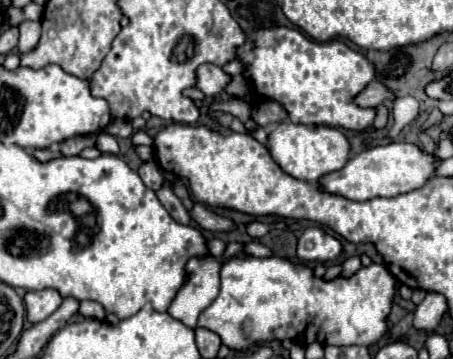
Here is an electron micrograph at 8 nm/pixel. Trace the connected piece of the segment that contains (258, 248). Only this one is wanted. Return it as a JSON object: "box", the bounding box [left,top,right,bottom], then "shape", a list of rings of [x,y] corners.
{"box":[244,242,272,256],"shape":[[[248,242],[248,244],[244,244],[244,254],[248,254],[248,256],[270,256],[272,252],[260,242]]]}

